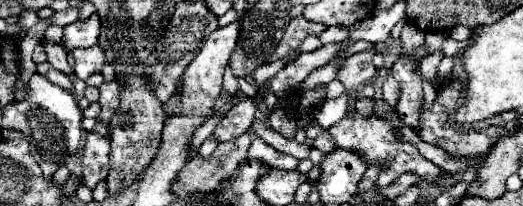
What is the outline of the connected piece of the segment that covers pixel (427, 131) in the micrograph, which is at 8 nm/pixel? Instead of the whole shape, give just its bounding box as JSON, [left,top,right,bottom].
[418,82,504,156]

